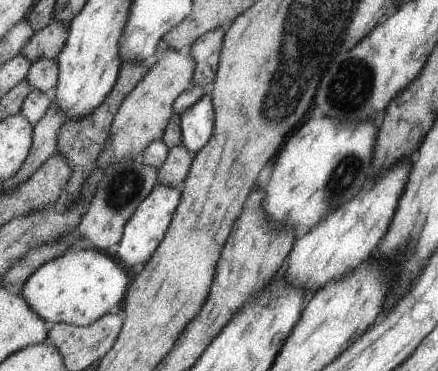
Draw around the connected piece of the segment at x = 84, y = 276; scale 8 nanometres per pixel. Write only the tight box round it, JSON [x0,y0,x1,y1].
[22,250,129,326]

